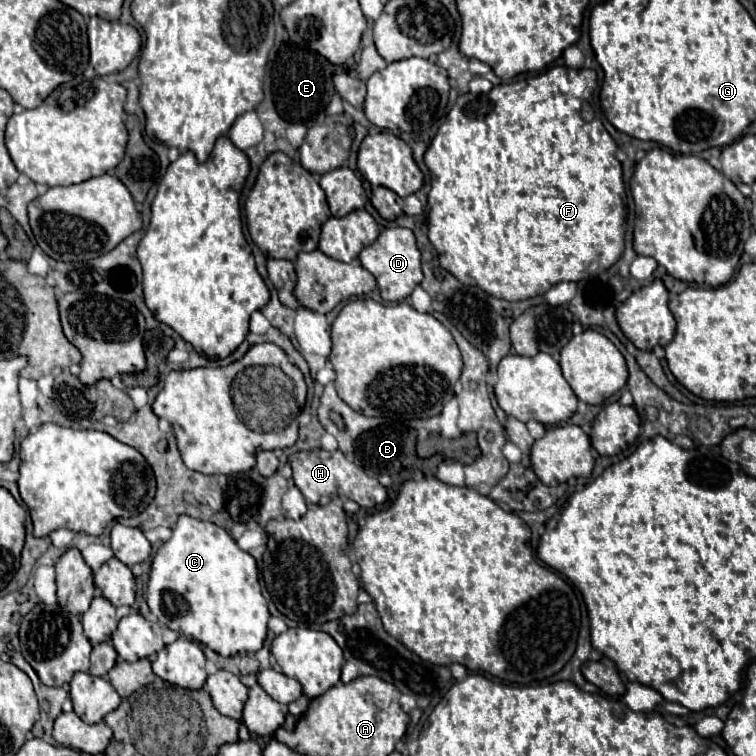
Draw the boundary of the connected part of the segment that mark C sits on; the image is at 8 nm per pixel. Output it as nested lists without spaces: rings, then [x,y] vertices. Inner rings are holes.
[[[188,515],[178,517],[172,537],[158,549],[152,561],[146,601],[150,611],[158,617],[162,625],[198,639],[224,657],[234,657],[242,651],[256,653],[264,645],[270,611],[260,589],[256,559],[250,553],[242,551],[230,537],[230,533],[226,533],[226,529],[210,521],[200,521]]]

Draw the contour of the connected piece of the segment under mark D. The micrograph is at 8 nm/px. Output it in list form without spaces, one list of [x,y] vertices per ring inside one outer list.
[[[390,227],[390,229],[384,229],[378,239],[368,245],[366,249],[362,249],[360,253],[360,263],[362,267],[366,267],[378,281],[378,289],[380,289],[380,295],[384,301],[402,301],[406,299],[416,285],[420,285],[422,281],[422,257],[420,257],[420,251],[416,247],[416,237],[410,229],[404,229],[404,227]]]

